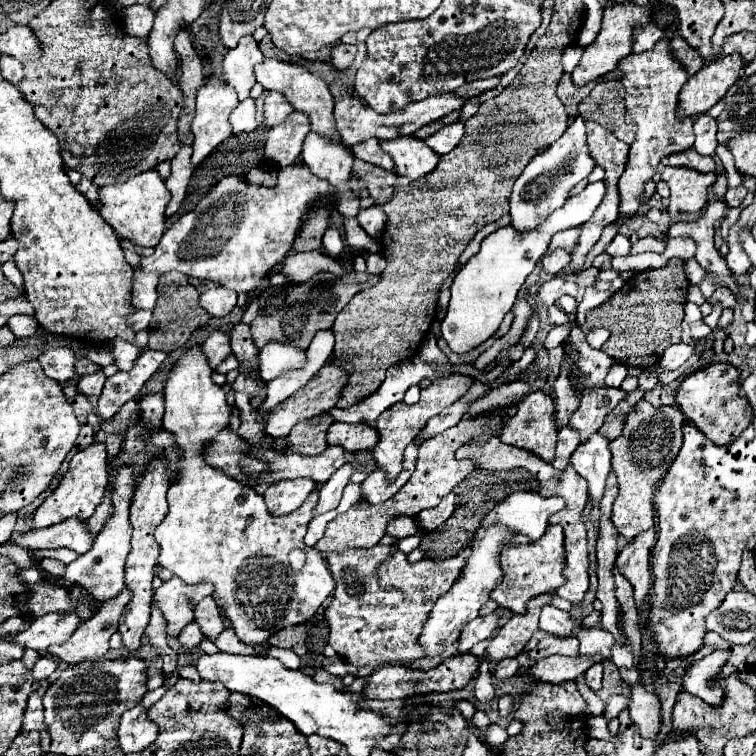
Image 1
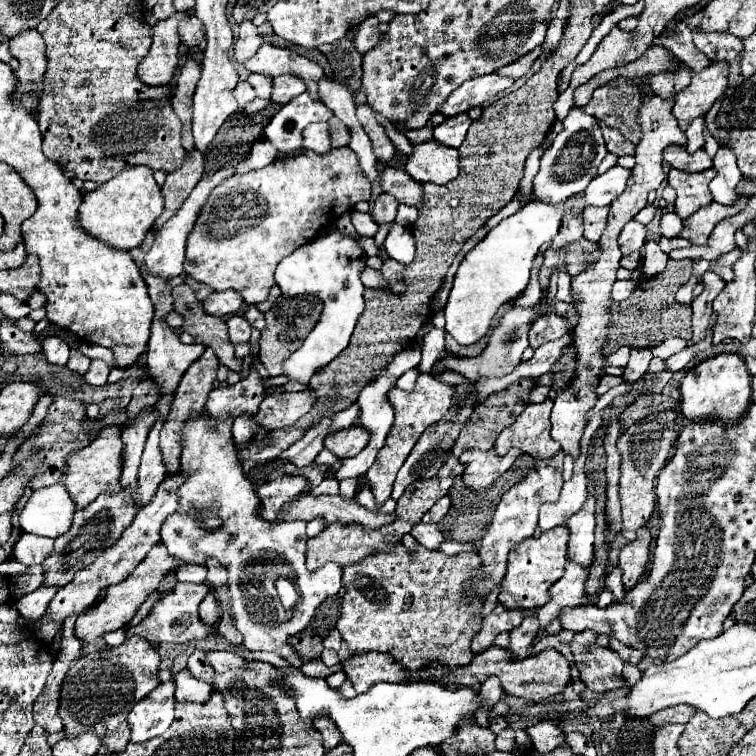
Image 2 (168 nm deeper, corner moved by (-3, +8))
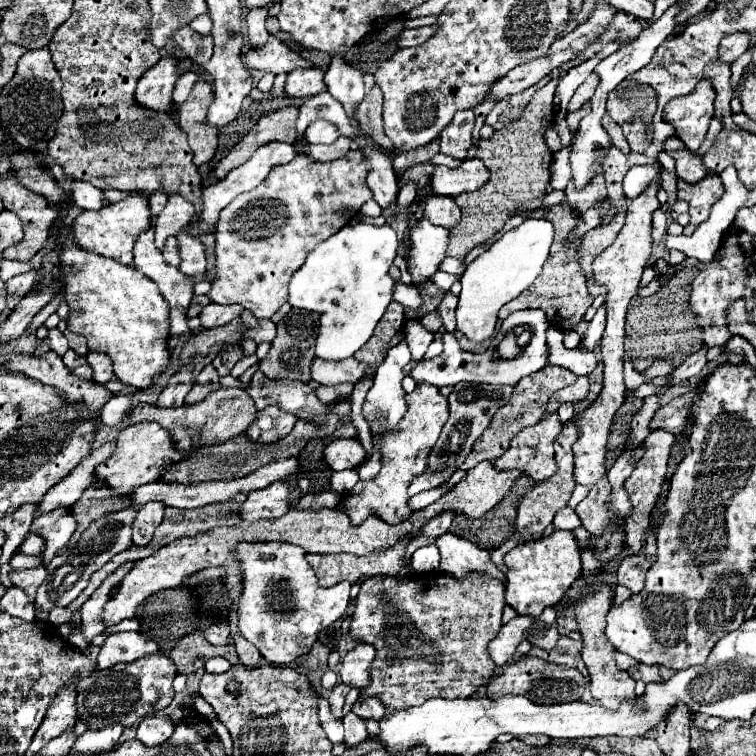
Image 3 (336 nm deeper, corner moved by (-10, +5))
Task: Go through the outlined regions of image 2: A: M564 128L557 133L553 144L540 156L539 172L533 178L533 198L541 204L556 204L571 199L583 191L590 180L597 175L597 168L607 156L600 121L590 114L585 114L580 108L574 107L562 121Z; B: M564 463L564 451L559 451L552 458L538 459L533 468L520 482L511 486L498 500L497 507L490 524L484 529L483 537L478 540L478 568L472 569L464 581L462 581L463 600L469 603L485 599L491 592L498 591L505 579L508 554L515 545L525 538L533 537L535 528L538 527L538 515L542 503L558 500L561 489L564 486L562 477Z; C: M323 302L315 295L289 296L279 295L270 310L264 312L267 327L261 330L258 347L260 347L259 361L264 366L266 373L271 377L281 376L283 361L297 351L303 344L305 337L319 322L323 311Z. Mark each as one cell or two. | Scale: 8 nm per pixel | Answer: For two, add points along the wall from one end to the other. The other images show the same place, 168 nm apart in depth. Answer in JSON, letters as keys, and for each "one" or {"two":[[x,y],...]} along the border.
{"A":"one","B":"one","C":"one"}

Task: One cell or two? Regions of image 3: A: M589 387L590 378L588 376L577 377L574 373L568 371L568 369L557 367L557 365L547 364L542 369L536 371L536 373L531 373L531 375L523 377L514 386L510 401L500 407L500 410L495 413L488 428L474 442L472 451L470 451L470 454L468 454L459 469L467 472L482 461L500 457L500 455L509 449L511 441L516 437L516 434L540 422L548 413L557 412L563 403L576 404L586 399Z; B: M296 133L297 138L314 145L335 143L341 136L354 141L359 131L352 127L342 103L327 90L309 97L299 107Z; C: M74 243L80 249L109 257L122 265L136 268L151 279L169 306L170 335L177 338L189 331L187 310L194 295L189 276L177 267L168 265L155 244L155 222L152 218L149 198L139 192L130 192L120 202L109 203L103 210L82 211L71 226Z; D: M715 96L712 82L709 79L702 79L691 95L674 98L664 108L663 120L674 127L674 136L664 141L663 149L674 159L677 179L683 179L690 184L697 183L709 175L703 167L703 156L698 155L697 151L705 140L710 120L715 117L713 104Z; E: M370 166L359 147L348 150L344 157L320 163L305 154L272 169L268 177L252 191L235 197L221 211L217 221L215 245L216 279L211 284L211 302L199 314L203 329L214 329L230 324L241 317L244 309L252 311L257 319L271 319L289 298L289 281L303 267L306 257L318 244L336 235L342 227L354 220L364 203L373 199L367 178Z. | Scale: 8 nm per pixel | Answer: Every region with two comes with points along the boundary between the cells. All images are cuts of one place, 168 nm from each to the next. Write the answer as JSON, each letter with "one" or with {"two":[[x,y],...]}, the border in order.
{"A":{"two":[[577,377],[571,384],[556,390],[549,397],[546,406],[548,412]]},"B":{"two":[[341,135],[333,122],[318,118],[305,129],[303,137]]},"C":{"two":[[153,221],[133,244],[132,264]]},"D":{"two":[[674,136],[691,151],[696,152]]},"E":{"two":[[211,302],[237,303],[244,308]]}}

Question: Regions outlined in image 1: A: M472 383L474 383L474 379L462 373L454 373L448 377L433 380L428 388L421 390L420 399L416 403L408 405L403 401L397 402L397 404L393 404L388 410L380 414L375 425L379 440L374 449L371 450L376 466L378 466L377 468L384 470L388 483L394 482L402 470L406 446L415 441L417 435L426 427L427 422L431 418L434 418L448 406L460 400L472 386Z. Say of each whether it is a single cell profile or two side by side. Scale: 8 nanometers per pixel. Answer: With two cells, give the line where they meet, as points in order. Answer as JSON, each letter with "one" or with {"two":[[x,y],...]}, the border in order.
{"A":"one"}

